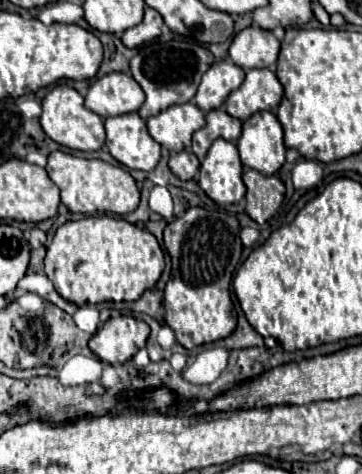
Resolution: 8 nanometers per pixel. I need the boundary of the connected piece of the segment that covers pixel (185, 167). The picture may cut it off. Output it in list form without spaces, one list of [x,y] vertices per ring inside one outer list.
[[[175,152],[171,154],[171,160],[169,160],[169,168],[171,172],[181,178],[181,180],[191,180],[195,178],[195,174],[199,172],[199,160],[193,152]]]

